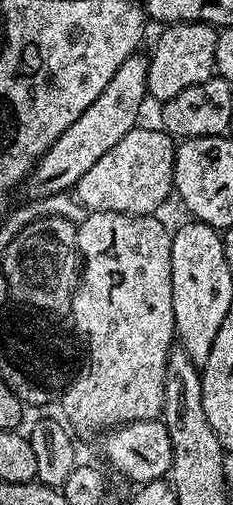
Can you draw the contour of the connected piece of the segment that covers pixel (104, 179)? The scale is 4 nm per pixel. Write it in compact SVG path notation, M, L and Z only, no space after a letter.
M130 130L73 187L74 197L88 211L116 210L122 214L154 215L157 204L172 197L177 142L166 130Z

